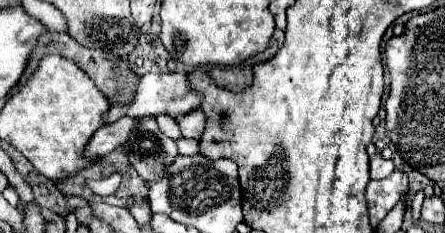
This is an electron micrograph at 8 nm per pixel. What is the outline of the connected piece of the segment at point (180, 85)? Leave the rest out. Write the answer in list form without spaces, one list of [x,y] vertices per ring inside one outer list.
[[[167,72],[167,74],[145,74],[141,76],[139,82],[139,90],[135,100],[129,106],[112,104],[111,108],[103,115],[104,124],[116,122],[123,116],[131,116],[131,118],[139,118],[139,116],[159,116],[159,114],[169,114],[169,116],[179,116],[185,114],[189,110],[199,108],[201,102],[201,94],[195,92],[191,86],[187,86],[187,76],[185,74],[177,74],[177,72]]]

